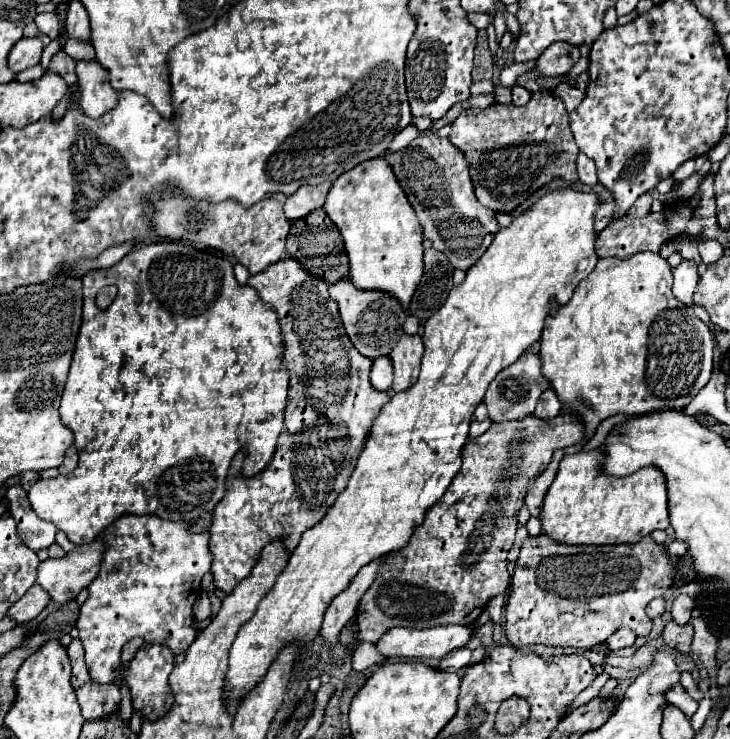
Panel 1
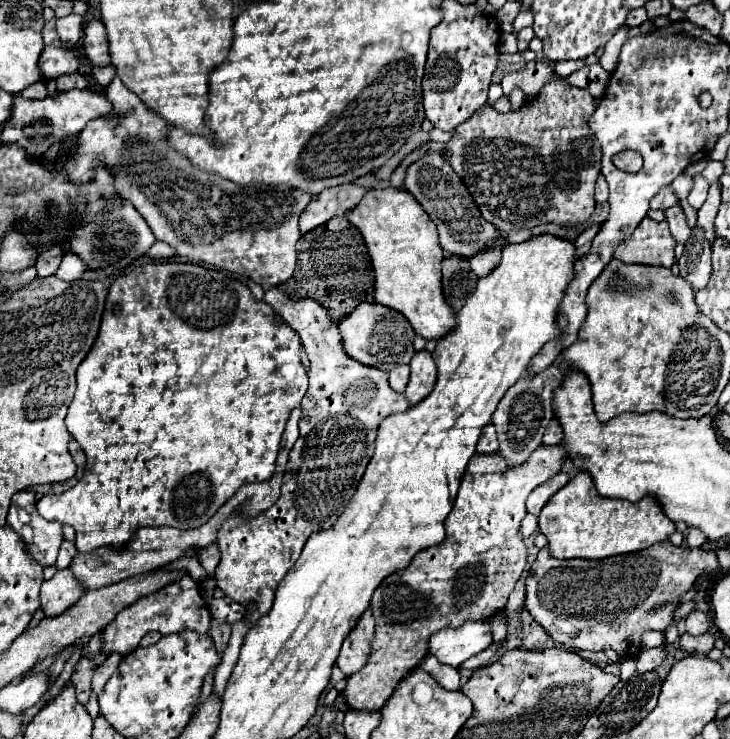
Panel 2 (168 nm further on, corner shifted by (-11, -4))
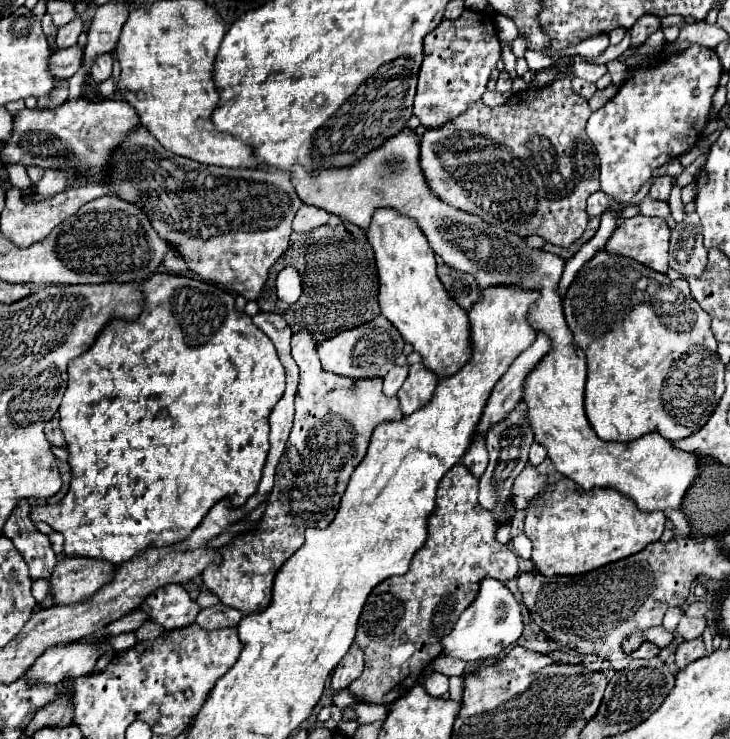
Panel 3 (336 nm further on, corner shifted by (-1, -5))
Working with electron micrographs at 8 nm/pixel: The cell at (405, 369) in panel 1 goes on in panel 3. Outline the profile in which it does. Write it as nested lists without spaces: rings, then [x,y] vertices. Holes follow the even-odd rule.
[[[412,364],[406,382],[398,390],[402,412],[408,416],[414,410],[426,406],[432,398],[436,384],[438,384],[438,376],[432,370],[428,370],[424,364]]]

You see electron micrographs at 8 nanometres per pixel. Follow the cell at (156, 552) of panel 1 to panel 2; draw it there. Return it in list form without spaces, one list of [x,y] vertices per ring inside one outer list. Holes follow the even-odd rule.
[[[186,575],[180,581],[160,589],[158,593],[152,593],[144,599],[138,599],[130,607],[118,613],[118,617],[108,623],[108,627],[102,631],[104,633],[104,651],[106,653],[120,653],[126,655],[132,649],[138,647],[140,639],[148,631],[160,631],[162,635],[170,633],[180,633],[184,629],[192,629],[196,633],[206,633],[210,627],[210,611],[206,609],[200,593],[198,593],[198,583]]]

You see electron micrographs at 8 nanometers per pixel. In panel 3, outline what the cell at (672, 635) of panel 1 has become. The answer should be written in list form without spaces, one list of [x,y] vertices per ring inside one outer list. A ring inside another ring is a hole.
[[[696,638],[696,640],[690,640],[690,642],[680,642],[678,648],[676,648],[676,666],[678,668],[684,668],[688,662],[692,660],[698,660],[704,656],[704,644],[702,644],[702,638]]]

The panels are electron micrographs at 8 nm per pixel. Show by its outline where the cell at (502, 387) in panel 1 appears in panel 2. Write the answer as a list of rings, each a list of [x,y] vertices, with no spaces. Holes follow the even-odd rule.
[[[550,365],[546,371],[534,377],[522,377],[514,387],[506,391],[496,413],[492,415],[492,425],[496,427],[500,441],[500,455],[508,467],[524,465],[530,459],[530,453],[542,443],[544,429],[552,419],[552,393],[562,381],[562,369]]]

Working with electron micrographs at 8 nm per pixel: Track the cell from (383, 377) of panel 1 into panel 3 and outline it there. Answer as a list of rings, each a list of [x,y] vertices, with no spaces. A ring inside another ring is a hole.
[[[394,366],[382,380],[384,380],[384,394],[386,396],[396,396],[396,392],[400,390],[402,382],[408,376],[408,366]]]

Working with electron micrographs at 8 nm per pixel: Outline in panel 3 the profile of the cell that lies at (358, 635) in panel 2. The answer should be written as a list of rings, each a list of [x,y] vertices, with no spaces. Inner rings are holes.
[[[352,644],[342,662],[334,668],[332,672],[332,690],[342,690],[346,688],[352,680],[356,680],[362,674],[364,668],[364,652],[360,650],[358,644]]]

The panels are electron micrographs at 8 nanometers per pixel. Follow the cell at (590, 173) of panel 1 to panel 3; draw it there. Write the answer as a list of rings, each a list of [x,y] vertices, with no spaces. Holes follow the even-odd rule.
[[[594,192],[588,196],[588,214],[590,216],[600,216],[602,210],[610,206],[610,198],[606,198],[602,192]]]

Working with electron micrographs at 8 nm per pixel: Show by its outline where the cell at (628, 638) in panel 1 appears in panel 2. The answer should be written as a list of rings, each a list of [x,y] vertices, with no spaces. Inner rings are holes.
[[[646,631],[642,635],[642,647],[660,647],[666,645],[666,637],[660,631]]]

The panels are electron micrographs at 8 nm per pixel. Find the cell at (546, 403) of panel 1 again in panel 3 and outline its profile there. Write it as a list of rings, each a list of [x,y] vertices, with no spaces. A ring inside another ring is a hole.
[[[534,442],[534,444],[530,446],[530,464],[538,466],[544,458],[546,458],[546,448],[544,448],[540,442]]]

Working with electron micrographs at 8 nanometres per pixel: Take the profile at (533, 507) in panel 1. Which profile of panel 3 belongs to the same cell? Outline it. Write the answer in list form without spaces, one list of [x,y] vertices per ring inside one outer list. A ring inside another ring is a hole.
[[[526,466],[518,478],[514,480],[514,488],[512,488],[512,494],[514,494],[514,506],[516,510],[526,510],[528,504],[544,490],[548,482],[548,476],[546,474],[538,474],[534,466]]]

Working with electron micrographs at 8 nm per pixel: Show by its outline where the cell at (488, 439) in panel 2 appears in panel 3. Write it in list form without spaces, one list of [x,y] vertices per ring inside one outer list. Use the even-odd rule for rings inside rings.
[[[478,434],[478,436],[474,438],[474,442],[470,444],[470,448],[466,450],[466,454],[464,454],[464,458],[462,458],[462,464],[468,466],[468,470],[470,470],[476,478],[482,476],[482,472],[484,472],[486,466],[488,466],[486,440],[484,440],[482,434]]]

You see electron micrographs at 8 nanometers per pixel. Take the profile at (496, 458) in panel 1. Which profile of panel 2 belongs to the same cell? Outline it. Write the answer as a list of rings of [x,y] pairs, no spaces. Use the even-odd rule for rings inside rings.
[[[540,445],[526,465],[522,467],[506,467],[506,461],[500,453],[494,455],[474,455],[468,463],[468,469],[462,477],[460,491],[456,497],[456,505],[452,513],[448,513],[446,539],[430,549],[416,553],[410,567],[392,573],[382,581],[382,585],[372,595],[372,615],[376,619],[376,639],[372,645],[372,655],[364,669],[352,677],[348,677],[348,685],[344,689],[344,698],[350,707],[359,711],[380,711],[388,697],[394,693],[396,685],[416,667],[420,667],[422,659],[428,653],[428,637],[444,627],[460,627],[468,619],[484,619],[492,617],[496,611],[504,609],[510,591],[520,579],[526,567],[526,545],[520,537],[520,523],[526,515],[526,497],[540,483],[560,473],[566,451],[562,445]]]

